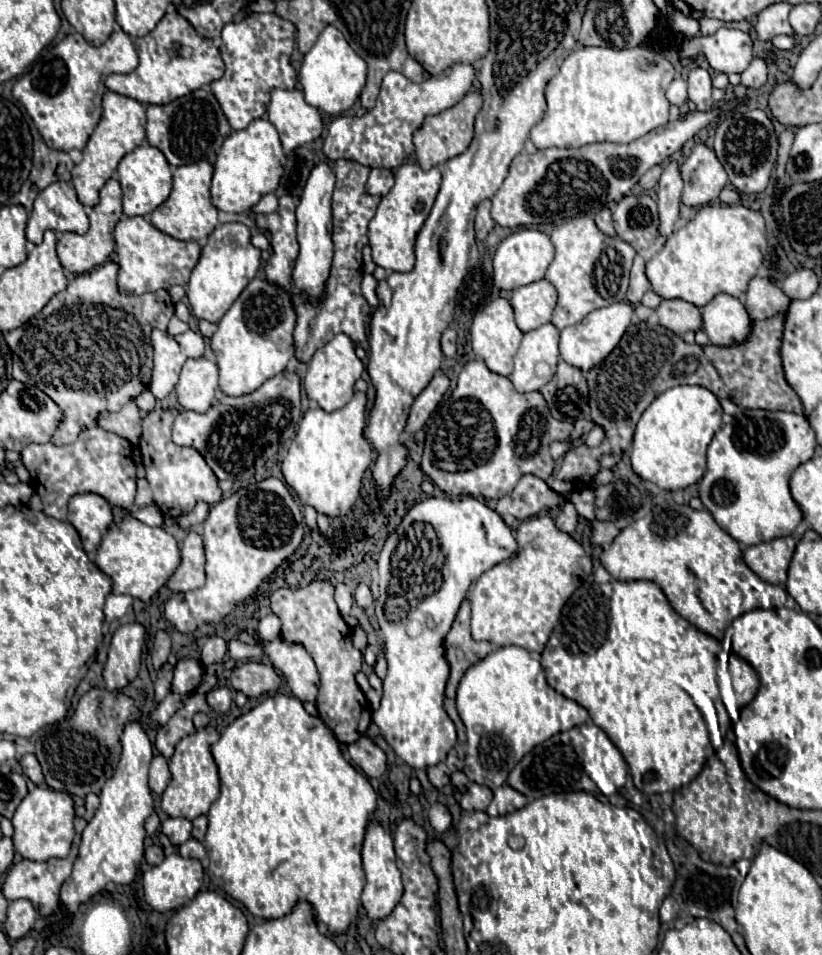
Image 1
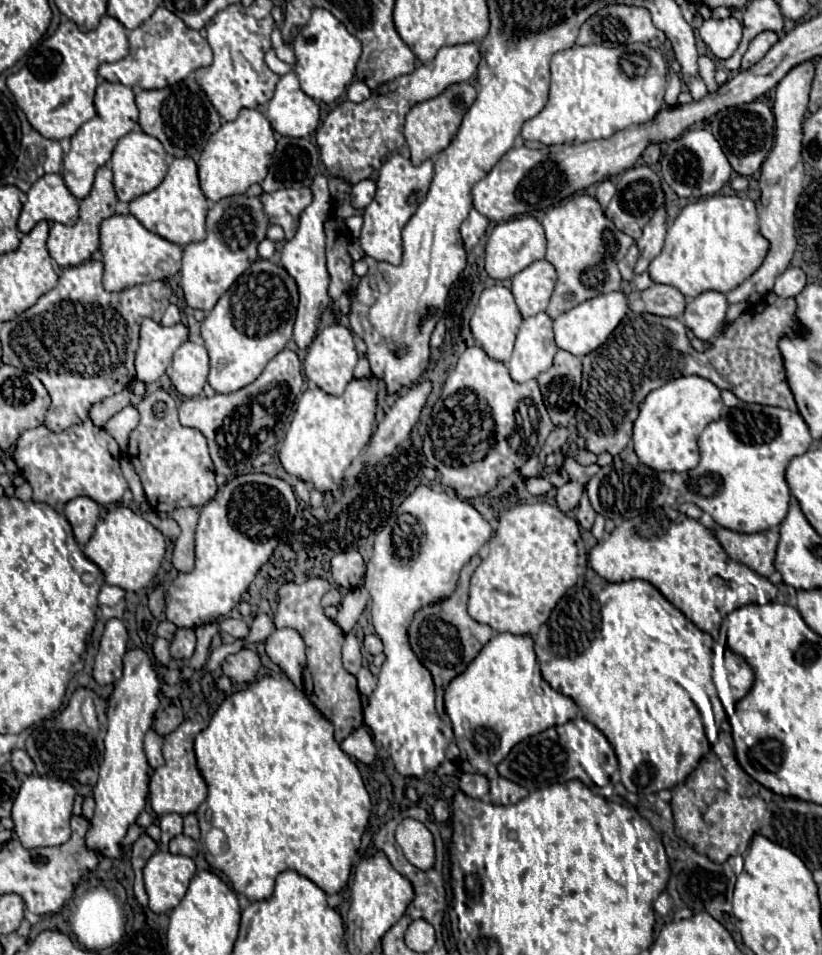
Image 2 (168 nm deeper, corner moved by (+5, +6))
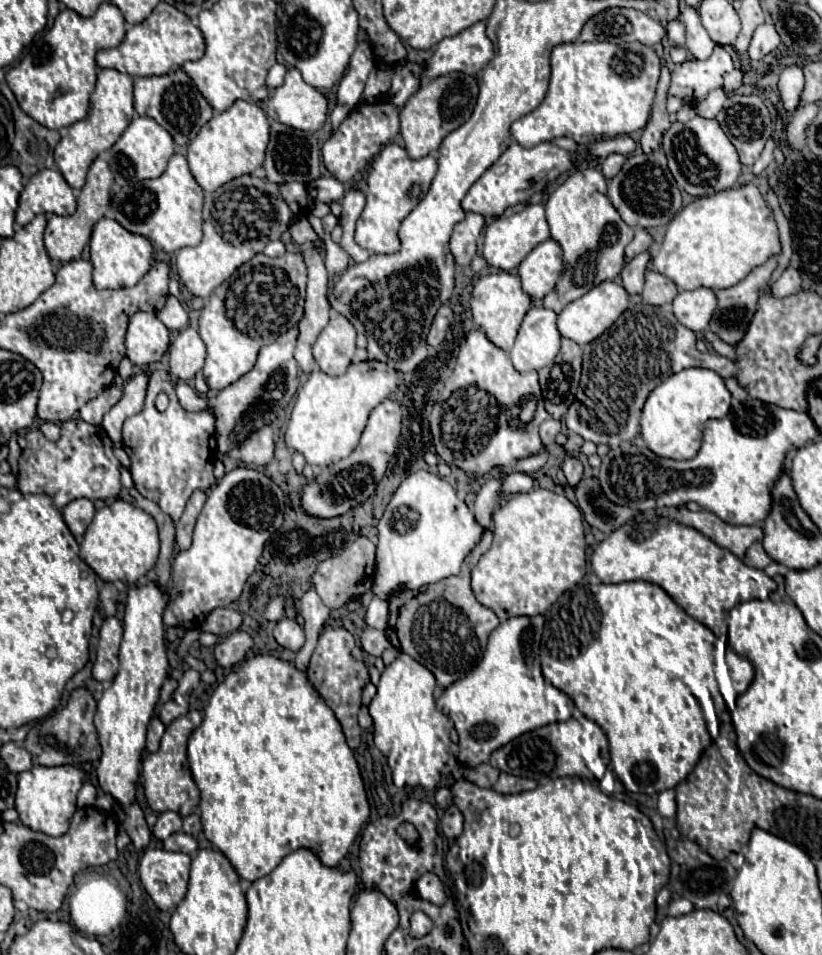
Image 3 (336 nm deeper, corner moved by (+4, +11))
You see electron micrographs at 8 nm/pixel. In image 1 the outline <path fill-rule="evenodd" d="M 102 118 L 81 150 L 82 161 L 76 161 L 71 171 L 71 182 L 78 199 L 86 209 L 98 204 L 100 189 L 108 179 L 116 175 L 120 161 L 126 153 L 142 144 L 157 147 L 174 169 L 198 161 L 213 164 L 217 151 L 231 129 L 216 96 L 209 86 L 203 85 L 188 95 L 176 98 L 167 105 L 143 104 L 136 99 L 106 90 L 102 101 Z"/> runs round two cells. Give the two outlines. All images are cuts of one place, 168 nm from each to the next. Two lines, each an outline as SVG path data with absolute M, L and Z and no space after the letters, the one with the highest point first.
M206 85L188 95L176 98L167 105L147 104L145 109L147 115L145 142L160 149L173 169L198 161L213 164L225 136L230 135L233 130L216 96Z
M106 90L102 101L102 118L94 128L94 132L81 150L80 155L84 155L82 161L76 161L75 167L71 171L71 182L78 199L86 209L98 204L100 189L106 184L108 179L116 175L116 170L120 161L126 153L134 148L145 144L147 115L145 104L119 95L114 91Z

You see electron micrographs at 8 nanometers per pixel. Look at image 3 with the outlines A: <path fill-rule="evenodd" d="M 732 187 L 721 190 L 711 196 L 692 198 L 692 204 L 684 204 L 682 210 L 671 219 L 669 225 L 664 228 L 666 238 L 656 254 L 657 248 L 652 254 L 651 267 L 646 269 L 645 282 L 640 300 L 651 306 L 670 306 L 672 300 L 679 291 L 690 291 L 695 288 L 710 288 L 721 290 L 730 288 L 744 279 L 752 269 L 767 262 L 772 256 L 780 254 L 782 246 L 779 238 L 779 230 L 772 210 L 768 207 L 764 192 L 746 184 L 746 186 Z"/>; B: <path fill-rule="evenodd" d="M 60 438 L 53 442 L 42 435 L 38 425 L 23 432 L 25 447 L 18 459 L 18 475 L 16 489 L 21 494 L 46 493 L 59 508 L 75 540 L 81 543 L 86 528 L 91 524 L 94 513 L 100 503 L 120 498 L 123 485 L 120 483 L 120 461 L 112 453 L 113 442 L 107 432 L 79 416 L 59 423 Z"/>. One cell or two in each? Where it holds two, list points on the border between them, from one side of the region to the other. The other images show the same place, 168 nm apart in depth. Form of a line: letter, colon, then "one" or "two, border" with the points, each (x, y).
A: two, border (650, 267), (665, 275), (679, 290)
B: two, border (96, 502), (87, 497), (77, 497), (60, 510)

